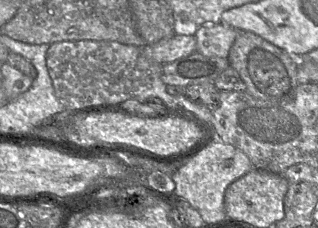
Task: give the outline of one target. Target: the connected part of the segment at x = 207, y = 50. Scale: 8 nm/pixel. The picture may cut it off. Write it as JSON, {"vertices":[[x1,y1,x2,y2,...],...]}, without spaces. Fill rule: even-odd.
{"vertices":[[204,23,195,32,196,51,205,56,228,58,237,30,224,23]]}

